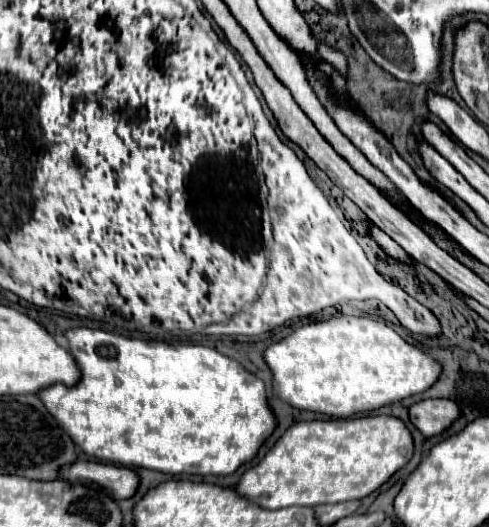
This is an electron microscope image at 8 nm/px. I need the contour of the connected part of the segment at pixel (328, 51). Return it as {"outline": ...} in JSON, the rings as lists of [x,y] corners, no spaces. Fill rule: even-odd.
{"outline":[[[320,40],[320,44],[318,44],[318,54],[320,54],[320,56],[322,56],[322,60],[326,60],[326,62],[336,70],[336,72],[340,72],[340,74],[342,74],[342,78],[346,78],[348,62],[346,62],[344,54],[342,54],[338,48],[334,48],[334,46],[330,46],[328,42]]]}

